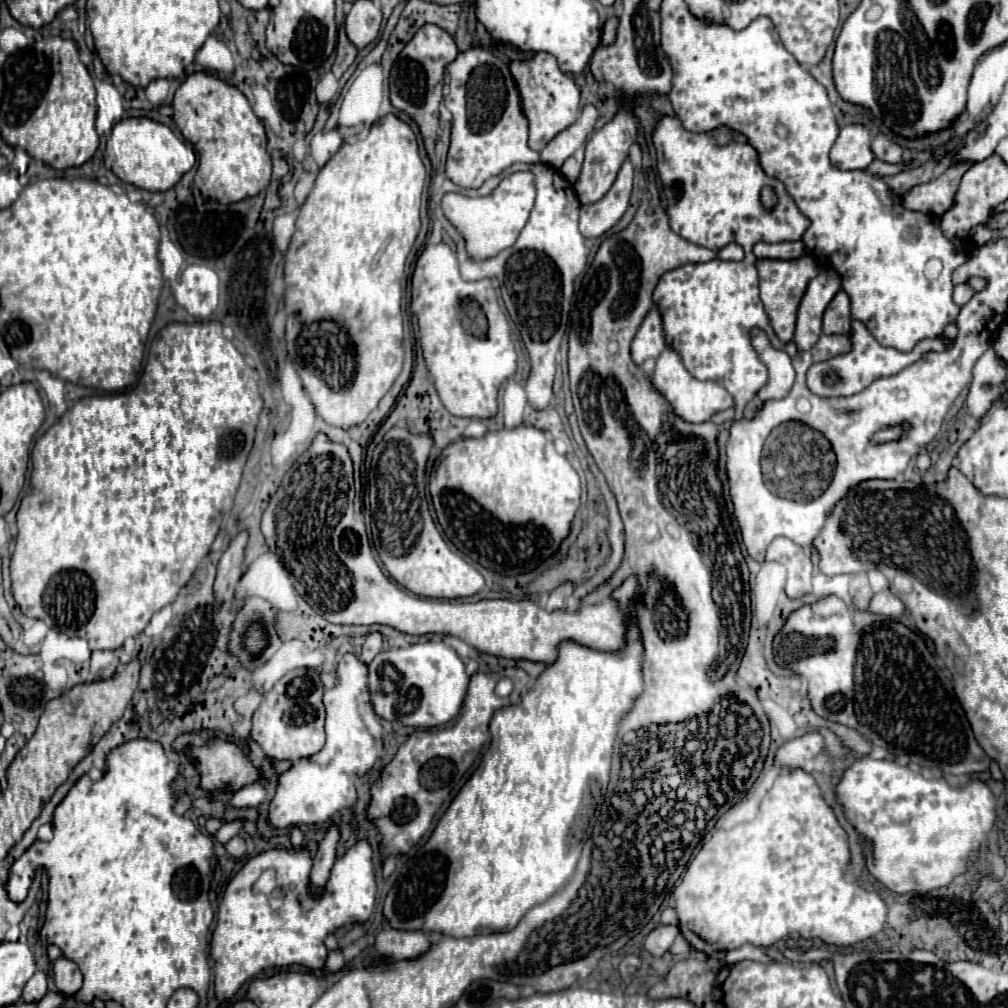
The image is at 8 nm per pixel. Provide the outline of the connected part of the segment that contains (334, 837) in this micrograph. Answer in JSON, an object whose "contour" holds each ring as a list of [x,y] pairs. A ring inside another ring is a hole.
{"contour":[[[330,825],[326,831],[326,837],[318,845],[318,853],[314,857],[314,869],[312,869],[312,889],[320,891],[330,875],[330,869],[336,861],[336,845],[340,841],[340,831],[336,825]]]}

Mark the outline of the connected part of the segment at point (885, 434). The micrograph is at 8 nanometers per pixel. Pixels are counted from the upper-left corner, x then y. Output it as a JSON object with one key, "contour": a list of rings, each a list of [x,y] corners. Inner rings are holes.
{"contour":[[[896,425],[896,427],[890,427],[890,429],[884,429],[884,431],[876,433],[874,441],[876,441],[876,443],[880,443],[880,441],[892,441],[892,439],[900,439],[900,437],[904,435],[904,431],[906,431],[906,427]]]}

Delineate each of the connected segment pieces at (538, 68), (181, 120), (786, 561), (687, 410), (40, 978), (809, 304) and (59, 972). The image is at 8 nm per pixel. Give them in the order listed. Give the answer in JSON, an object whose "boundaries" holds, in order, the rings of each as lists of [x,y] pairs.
{"boundaries":[[[[544,51],[530,59],[514,59],[508,63],[508,67],[520,93],[524,117],[528,119],[528,145],[534,151],[542,151],[550,139],[578,119],[580,85],[570,75],[562,73],[556,59]]],[[[192,73],[176,89],[172,109],[174,109],[172,119],[178,125],[180,133],[184,135],[184,139],[188,139],[196,147],[196,151],[200,155],[200,161],[198,161],[198,168],[194,176],[194,186],[200,190],[205,201],[214,200],[218,201],[218,203],[234,203],[234,201],[242,201],[246,197],[254,197],[262,189],[268,187],[270,175],[272,175],[272,161],[270,161],[270,157],[266,153],[264,125],[254,115],[252,105],[242,95],[242,91],[238,91],[236,87],[220,81],[214,75]]],[[[778,537],[770,543],[768,561],[780,561],[788,569],[788,581],[786,581],[786,593],[788,597],[802,597],[810,593],[810,577],[812,577],[812,563],[810,555],[796,543],[792,543],[786,537]]],[[[664,349],[662,355],[656,359],[656,369],[652,373],[652,383],[670,401],[674,413],[680,415],[684,421],[690,421],[690,423],[710,421],[714,413],[730,409],[734,405],[734,397],[722,385],[716,385],[714,381],[698,381],[698,379],[694,379],[684,369],[680,355],[676,351],[672,351],[672,349]]],[[[36,971],[32,975],[32,979],[26,983],[22,999],[26,1003],[36,1003],[36,1001],[40,1001],[46,995],[46,991],[48,991],[48,987],[46,987],[46,975],[42,971]]],[[[834,269],[820,271],[808,285],[808,293],[798,309],[794,343],[798,351],[806,351],[822,335],[822,313],[832,301],[832,297],[840,291],[840,275]]],[[[58,957],[54,961],[52,971],[54,971],[54,983],[58,991],[62,991],[64,995],[74,995],[82,987],[82,973],[74,961]]]]}

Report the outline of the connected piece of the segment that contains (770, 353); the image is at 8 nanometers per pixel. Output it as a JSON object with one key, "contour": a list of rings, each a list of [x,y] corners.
{"contour":[[[760,329],[752,331],[752,343],[756,347],[756,351],[760,353],[760,359],[766,363],[770,377],[768,383],[760,389],[758,397],[762,401],[768,399],[784,399],[794,383],[794,367],[792,367],[792,359],[786,351],[776,351],[768,345],[768,339],[764,333],[760,333]]]}

